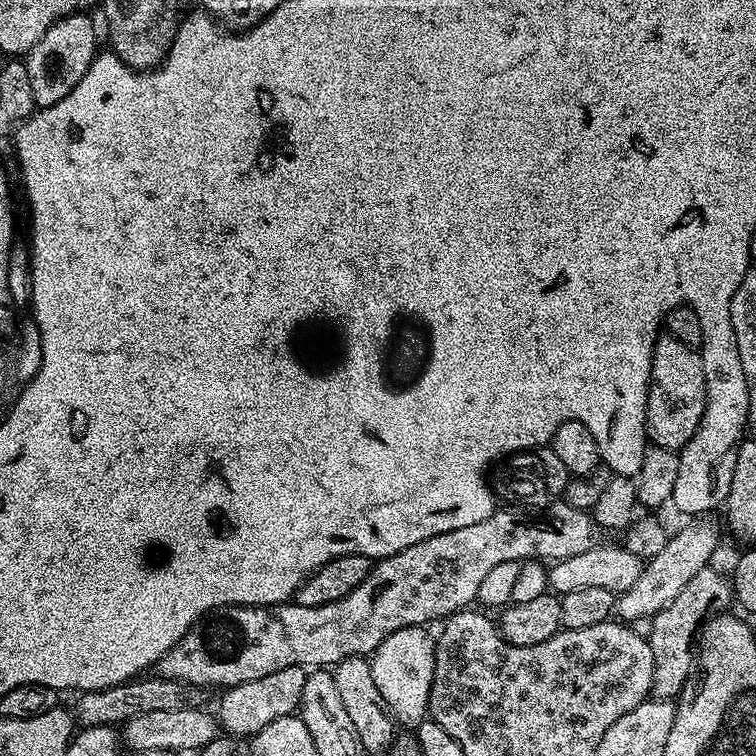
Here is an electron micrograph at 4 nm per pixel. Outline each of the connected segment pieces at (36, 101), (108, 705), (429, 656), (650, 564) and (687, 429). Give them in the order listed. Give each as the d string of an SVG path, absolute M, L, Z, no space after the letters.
M73 14L54 21L38 38L38 42L26 53L32 103L37 109L49 108L60 102L90 68L90 62L98 55L96 28L88 14Z
M144 674L125 684L103 688L97 692L81 692L75 697L74 720L80 728L94 726L123 726L130 718L138 718L138 714L151 714L157 710L182 710L198 708L205 702L205 689L187 684L181 680L171 680L159 674Z
M425 625L403 627L384 639L370 656L374 686L380 692L393 719L414 730L427 717L430 686L434 678L436 641Z
M708 518L693 520L696 521L686 525L681 532L673 531L664 549L643 565L638 582L634 582L630 590L619 593L614 612L621 621L631 622L636 618L657 616L667 604L678 598L678 594L682 594L682 586L686 586L686 582L690 582L698 570L713 563L712 555L720 544L720 536Z
M657 336L648 375L648 405L644 419L647 439L663 448L682 449L690 438L694 438L694 430L698 430L705 410L706 374L699 351L678 342L673 336Z

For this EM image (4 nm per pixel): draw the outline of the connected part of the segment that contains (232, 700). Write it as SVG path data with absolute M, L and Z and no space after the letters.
M286 666L286 670L277 670L275 674L266 674L266 678L254 678L254 682L242 682L238 686L227 689L220 700L220 712L218 711L218 724L227 735L251 738L262 730L262 726L270 726L274 718L286 718L293 715L300 707L302 690L306 686L308 672L298 666Z

